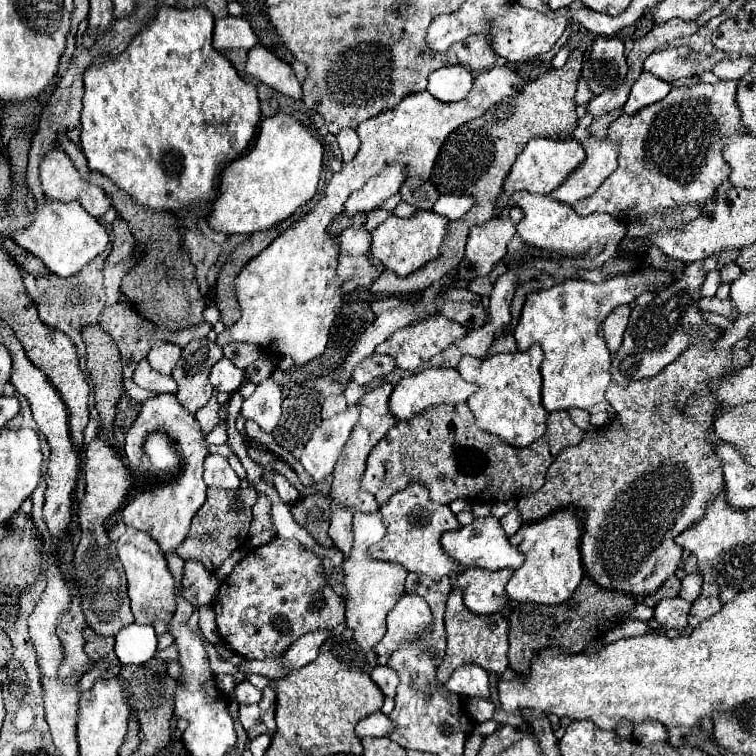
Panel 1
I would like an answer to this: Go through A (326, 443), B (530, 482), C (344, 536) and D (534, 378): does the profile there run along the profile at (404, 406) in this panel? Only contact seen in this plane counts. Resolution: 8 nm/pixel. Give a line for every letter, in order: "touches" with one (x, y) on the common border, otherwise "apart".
A: apart
B: touches (430, 407)
C: touches (387, 406)
D: touches (468, 382)

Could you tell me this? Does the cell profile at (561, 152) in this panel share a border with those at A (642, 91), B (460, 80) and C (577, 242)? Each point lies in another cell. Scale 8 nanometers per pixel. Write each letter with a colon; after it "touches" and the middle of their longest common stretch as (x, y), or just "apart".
A: apart
B: apart
C: touches (528, 192)

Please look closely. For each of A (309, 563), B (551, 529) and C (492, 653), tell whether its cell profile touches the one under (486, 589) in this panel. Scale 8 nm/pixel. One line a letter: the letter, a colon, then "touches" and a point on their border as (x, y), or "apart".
A: apart
B: touches (504, 587)
C: touches (471, 610)

